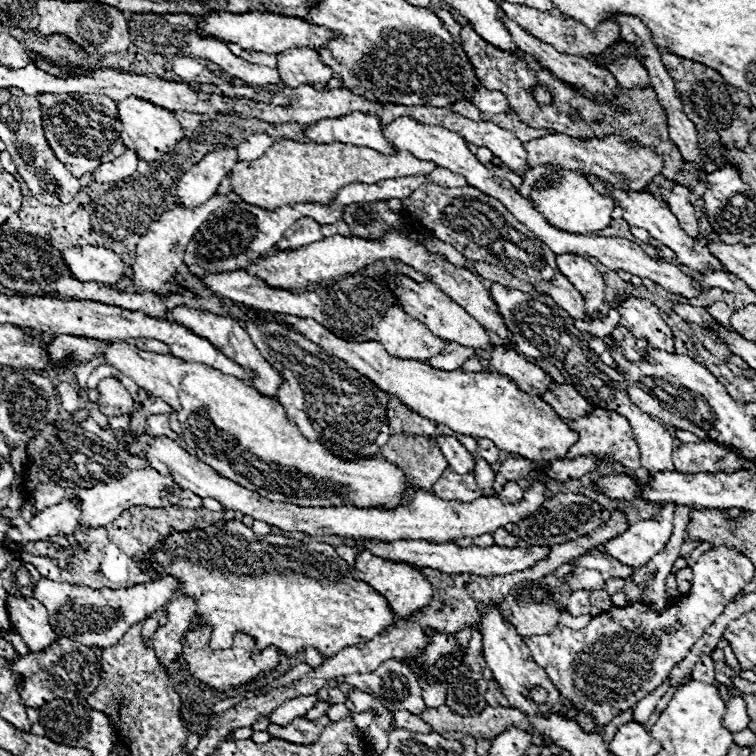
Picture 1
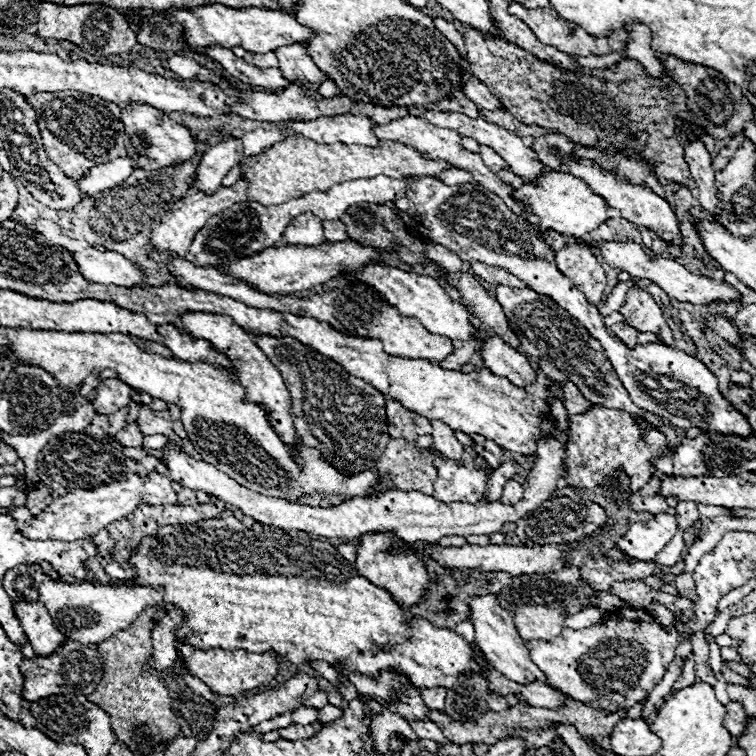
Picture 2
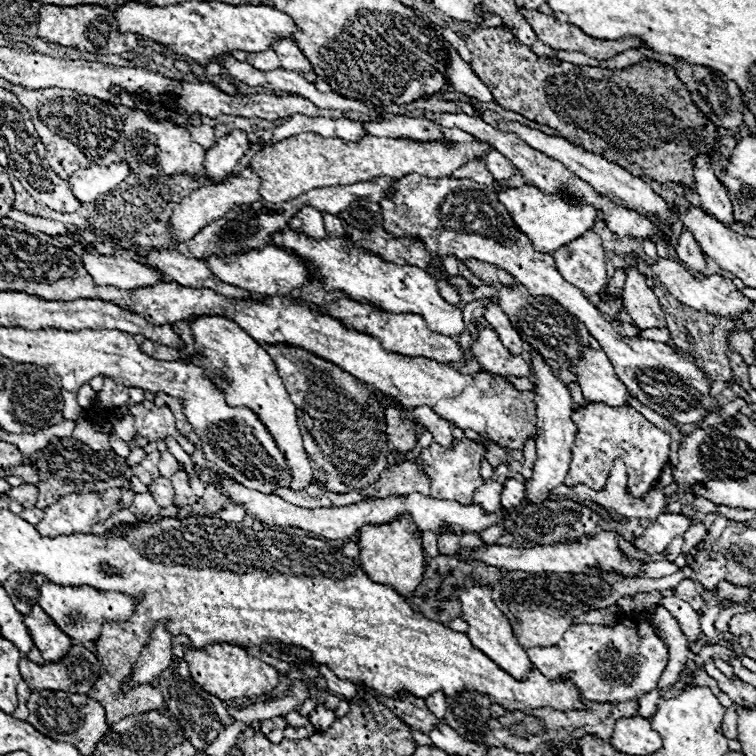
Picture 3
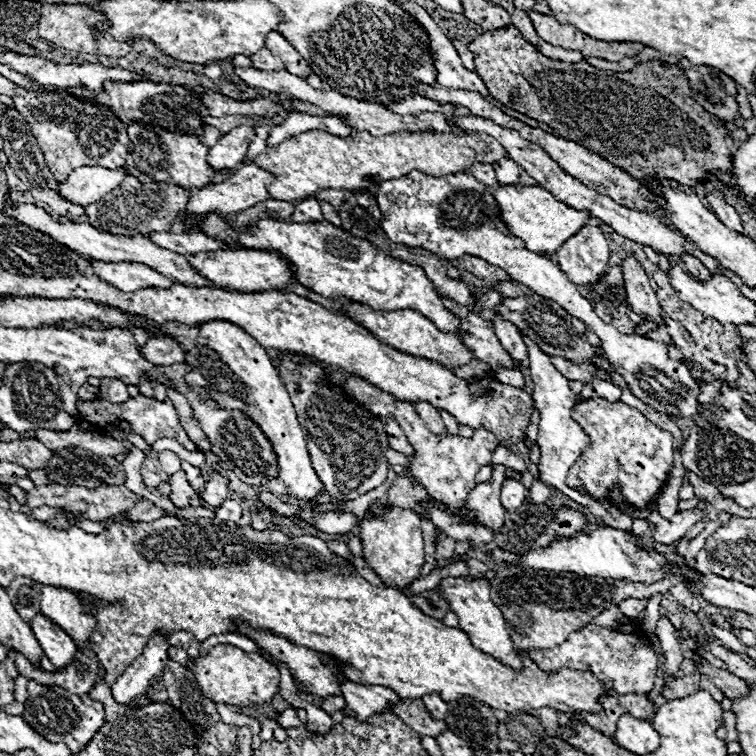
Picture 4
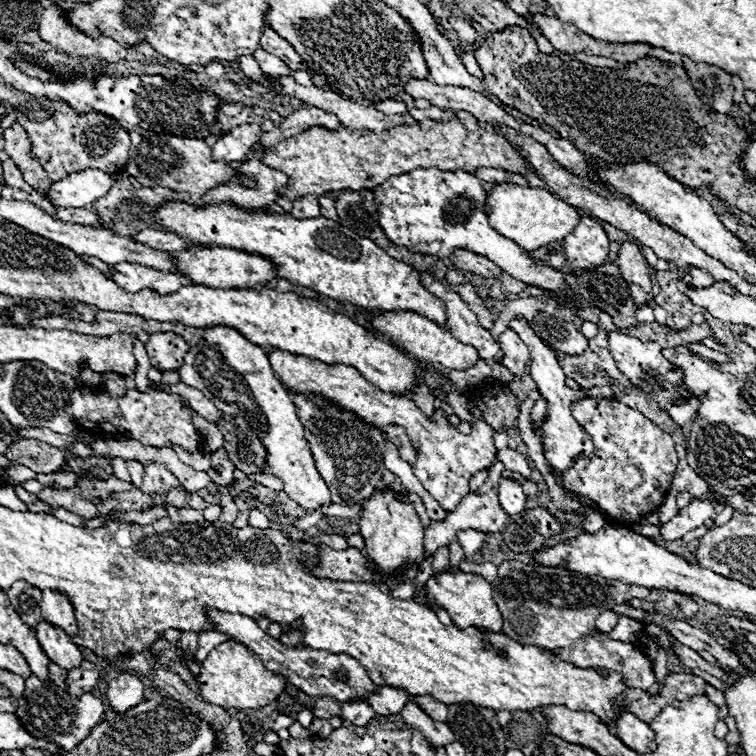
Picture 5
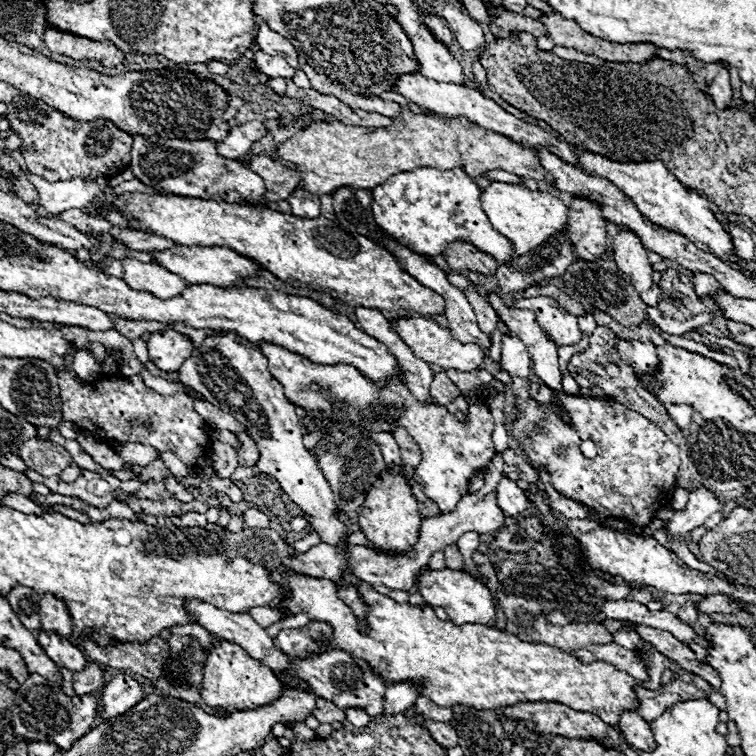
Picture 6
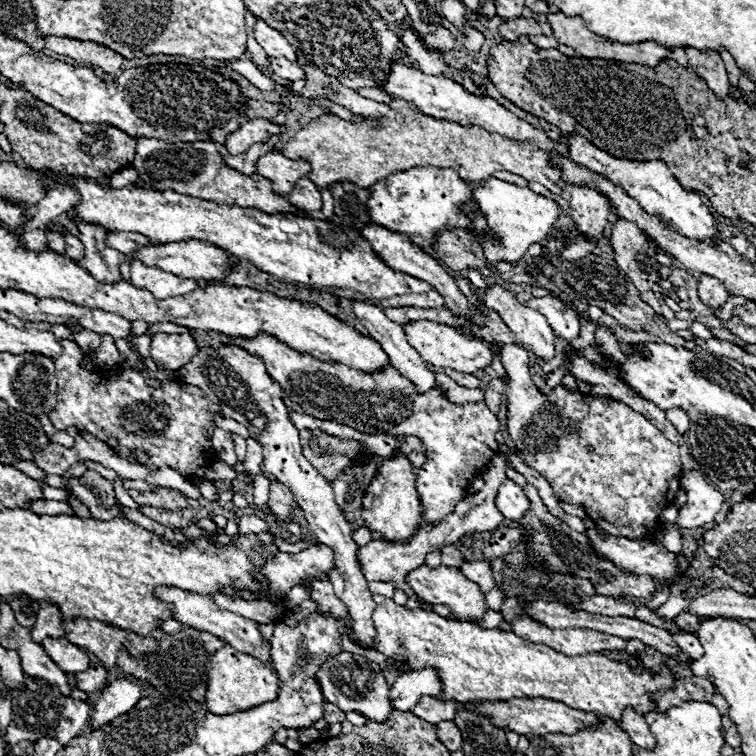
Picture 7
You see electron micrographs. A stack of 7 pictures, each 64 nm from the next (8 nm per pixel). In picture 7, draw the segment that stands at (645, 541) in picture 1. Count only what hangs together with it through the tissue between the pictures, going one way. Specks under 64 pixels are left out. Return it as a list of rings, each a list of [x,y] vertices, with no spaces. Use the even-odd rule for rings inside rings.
[[[690,470],[682,476],[680,488],[688,492],[688,502],[678,512],[678,530],[700,528],[706,522],[712,522],[724,504],[724,496],[714,486],[706,484],[696,470]]]

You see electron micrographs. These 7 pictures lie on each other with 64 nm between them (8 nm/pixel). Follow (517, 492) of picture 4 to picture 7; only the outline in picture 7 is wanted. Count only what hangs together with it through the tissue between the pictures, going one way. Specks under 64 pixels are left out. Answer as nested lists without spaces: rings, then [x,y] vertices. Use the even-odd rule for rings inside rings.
[[[506,478],[496,496],[496,506],[500,508],[504,518],[520,520],[524,516],[524,512],[530,508],[530,500],[526,498],[522,486],[518,486],[514,480]]]

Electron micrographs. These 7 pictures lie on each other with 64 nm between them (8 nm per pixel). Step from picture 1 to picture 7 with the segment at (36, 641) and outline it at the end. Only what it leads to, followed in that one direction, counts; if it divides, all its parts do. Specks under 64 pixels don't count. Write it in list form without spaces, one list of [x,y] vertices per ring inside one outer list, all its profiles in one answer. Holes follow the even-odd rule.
[[[44,638],[40,644],[44,644],[44,650],[48,652],[48,656],[52,656],[52,660],[56,660],[56,664],[60,664],[60,668],[64,668],[64,672],[84,672],[84,668],[88,668],[90,658],[88,654],[68,642],[66,638]]]

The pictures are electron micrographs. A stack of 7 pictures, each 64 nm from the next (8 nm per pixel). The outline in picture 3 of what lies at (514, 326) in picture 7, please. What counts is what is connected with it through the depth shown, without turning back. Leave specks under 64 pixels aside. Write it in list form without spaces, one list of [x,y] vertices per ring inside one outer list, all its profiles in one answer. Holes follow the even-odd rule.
[[[532,350],[532,370],[534,370],[534,382],[536,382],[536,406],[538,406],[538,438],[536,438],[536,462],[532,470],[532,478],[524,484],[526,486],[526,498],[524,502],[528,504],[540,504],[542,500],[548,498],[548,494],[564,482],[570,466],[570,448],[574,444],[576,436],[576,424],[572,422],[572,398],[564,382],[560,382],[548,364],[544,364],[544,358]]]

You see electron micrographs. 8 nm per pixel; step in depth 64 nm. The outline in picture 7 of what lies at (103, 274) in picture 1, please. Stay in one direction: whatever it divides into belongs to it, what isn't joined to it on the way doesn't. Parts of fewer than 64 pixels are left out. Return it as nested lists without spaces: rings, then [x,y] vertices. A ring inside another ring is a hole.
[[[130,260],[130,284],[152,292],[160,300],[188,294],[198,286],[194,280],[184,280],[180,276],[160,272],[158,268],[148,268],[146,264],[140,264],[140,260]]]

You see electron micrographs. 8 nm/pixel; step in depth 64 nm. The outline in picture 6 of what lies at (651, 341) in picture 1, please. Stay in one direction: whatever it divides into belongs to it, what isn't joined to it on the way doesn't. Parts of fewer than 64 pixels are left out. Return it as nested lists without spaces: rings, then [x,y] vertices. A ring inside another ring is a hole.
[[[624,228],[614,238],[614,262],[618,264],[620,272],[628,276],[628,282],[636,288],[638,294],[652,288],[654,268],[648,262],[648,250],[642,246],[640,238],[634,232]]]

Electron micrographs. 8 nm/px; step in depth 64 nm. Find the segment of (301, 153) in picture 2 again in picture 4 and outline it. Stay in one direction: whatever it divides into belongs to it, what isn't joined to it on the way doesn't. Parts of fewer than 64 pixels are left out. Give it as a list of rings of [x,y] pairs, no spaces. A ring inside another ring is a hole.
[[[310,130],[298,136],[292,136],[284,140],[278,146],[268,146],[262,154],[254,156],[252,162],[256,162],[258,168],[264,168],[274,176],[272,184],[268,186],[268,194],[272,200],[302,200],[304,196],[320,190],[320,188],[376,188],[380,182],[388,178],[400,178],[412,170],[420,170],[430,176],[444,176],[444,174],[456,174],[460,170],[466,170],[474,162],[492,164],[500,158],[504,158],[504,148],[490,136],[482,134],[466,134],[464,138],[456,138],[454,134],[442,134],[442,132],[424,132],[424,134],[410,134],[410,132],[396,132],[388,136],[372,136],[368,132],[356,132],[354,138],[340,138],[332,136],[320,130]]]

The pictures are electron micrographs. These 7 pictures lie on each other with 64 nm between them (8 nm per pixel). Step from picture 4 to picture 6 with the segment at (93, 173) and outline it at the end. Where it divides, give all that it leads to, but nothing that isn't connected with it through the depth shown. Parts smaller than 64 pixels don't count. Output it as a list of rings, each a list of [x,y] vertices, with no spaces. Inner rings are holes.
[[[28,176],[32,184],[36,184],[38,194],[42,194],[42,206],[36,208],[38,216],[54,218],[68,208],[84,210],[96,196],[102,196],[108,180],[106,178],[70,178],[48,182],[40,176]]]

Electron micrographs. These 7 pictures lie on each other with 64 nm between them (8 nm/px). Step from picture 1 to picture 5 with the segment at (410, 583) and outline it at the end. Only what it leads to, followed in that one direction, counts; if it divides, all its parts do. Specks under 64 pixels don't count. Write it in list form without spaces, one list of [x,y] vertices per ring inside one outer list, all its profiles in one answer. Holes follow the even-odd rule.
[[[376,488],[366,500],[360,514],[360,534],[366,544],[366,556],[380,568],[380,572],[398,576],[406,566],[424,560],[424,528],[412,504],[398,502],[394,490]]]

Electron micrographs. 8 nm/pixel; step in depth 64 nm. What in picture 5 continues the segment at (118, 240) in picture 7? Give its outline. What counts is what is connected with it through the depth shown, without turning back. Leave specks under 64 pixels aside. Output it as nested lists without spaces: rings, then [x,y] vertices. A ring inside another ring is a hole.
[[[152,228],[138,232],[134,236],[134,240],[148,244],[150,248],[166,250],[166,252],[182,252],[182,250],[188,250],[188,248],[194,246],[194,244],[188,244],[184,238],[176,236],[174,232],[162,232],[162,230],[152,230]]]

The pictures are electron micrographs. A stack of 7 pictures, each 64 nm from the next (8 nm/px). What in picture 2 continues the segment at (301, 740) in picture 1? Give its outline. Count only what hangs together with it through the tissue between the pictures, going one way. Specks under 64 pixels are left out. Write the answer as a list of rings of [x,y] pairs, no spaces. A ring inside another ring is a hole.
[[[314,722],[314,724],[290,724],[288,728],[280,728],[278,734],[280,738],[286,738],[286,740],[304,740],[304,738],[310,738],[310,736],[316,736],[316,732],[320,732],[322,724],[320,722]]]

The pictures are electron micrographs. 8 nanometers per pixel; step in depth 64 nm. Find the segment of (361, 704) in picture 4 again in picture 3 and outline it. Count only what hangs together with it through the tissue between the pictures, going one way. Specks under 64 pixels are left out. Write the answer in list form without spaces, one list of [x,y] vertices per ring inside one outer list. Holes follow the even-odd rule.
[[[318,664],[318,670],[320,670],[320,674],[326,678],[326,682],[328,682],[328,688],[334,692],[334,694],[340,694],[340,696],[344,696],[344,698],[348,698],[348,700],[356,700],[356,698],[362,698],[364,696],[364,692],[356,686],[356,684],[352,684],[352,682],[348,682],[348,680],[340,680],[332,670],[328,670],[324,664]]]

